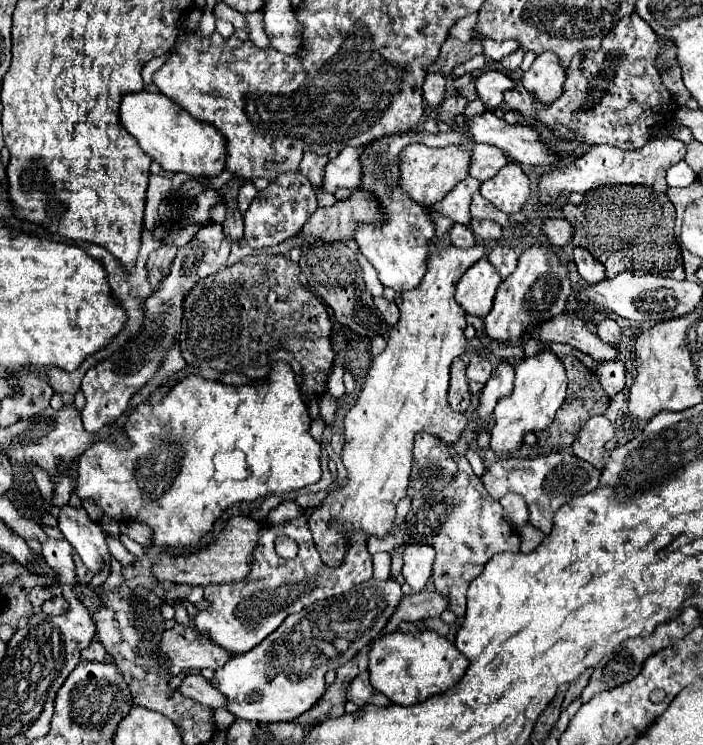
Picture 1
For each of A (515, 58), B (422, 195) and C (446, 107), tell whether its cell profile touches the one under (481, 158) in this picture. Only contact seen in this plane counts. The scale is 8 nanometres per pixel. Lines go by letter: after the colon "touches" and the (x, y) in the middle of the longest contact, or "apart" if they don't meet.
A: apart
B: touches (469, 160)
C: apart

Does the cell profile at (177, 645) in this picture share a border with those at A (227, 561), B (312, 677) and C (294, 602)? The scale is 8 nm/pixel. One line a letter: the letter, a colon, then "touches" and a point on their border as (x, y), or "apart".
A: apart
B: touches (223, 664)
C: touches (210, 640)

